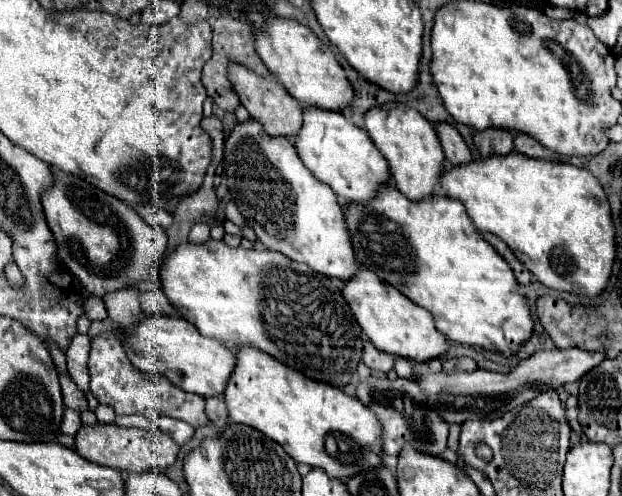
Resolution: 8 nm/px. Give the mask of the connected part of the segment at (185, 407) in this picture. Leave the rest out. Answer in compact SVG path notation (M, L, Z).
M117 328L93 338L91 354L89 354L89 376L91 376L91 392L97 398L97 402L113 408L117 416L139 414L151 420L155 416L165 414L169 418L183 420L193 428L207 426L209 418L205 414L205 398L173 386L165 376L145 374L137 370L127 358L127 352L123 346L123 334L125 332Z

